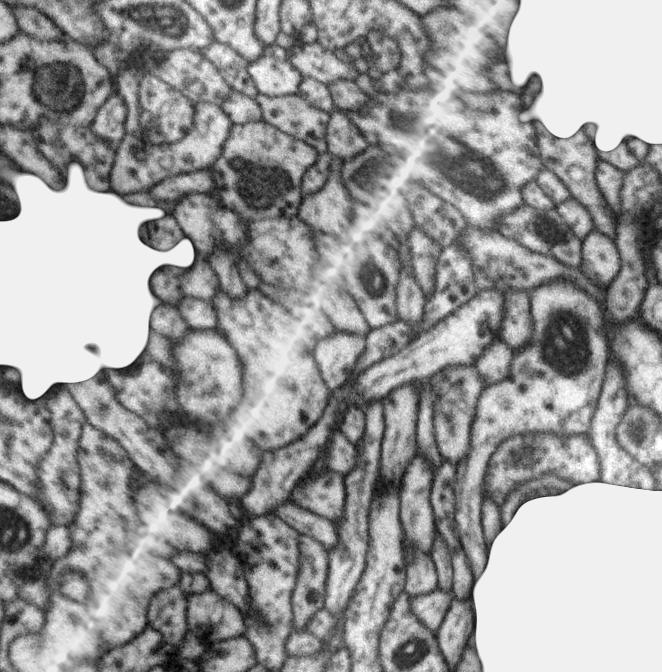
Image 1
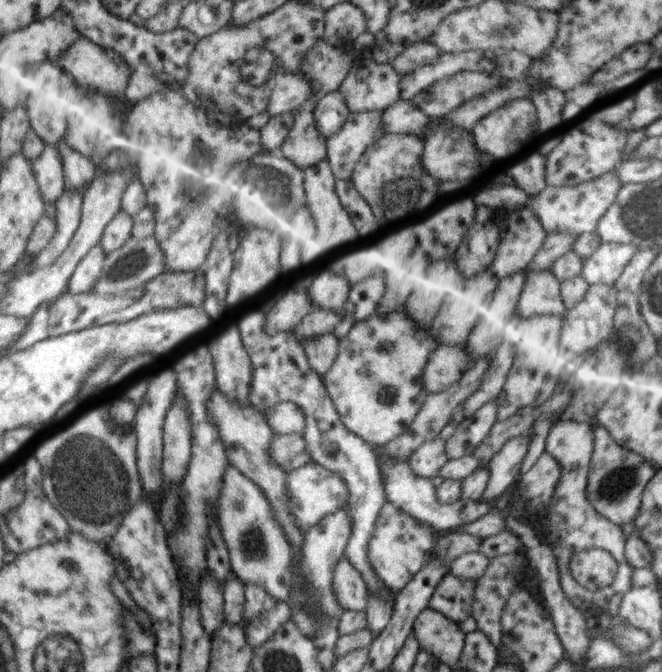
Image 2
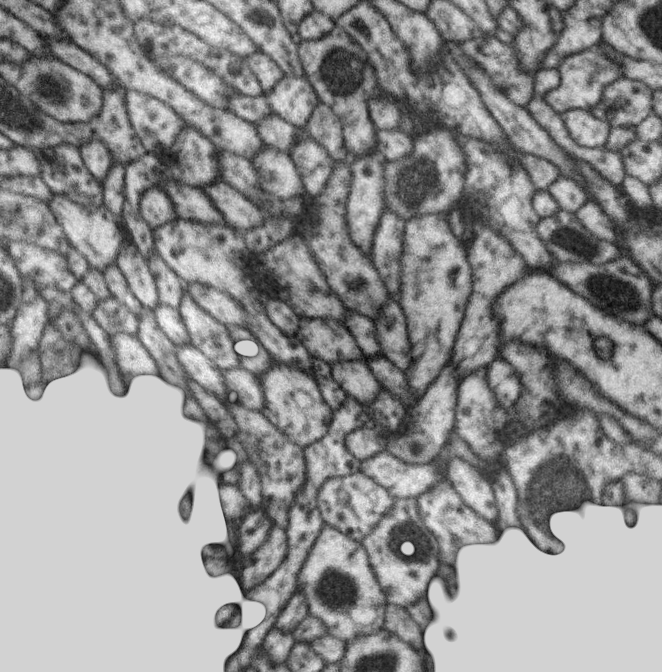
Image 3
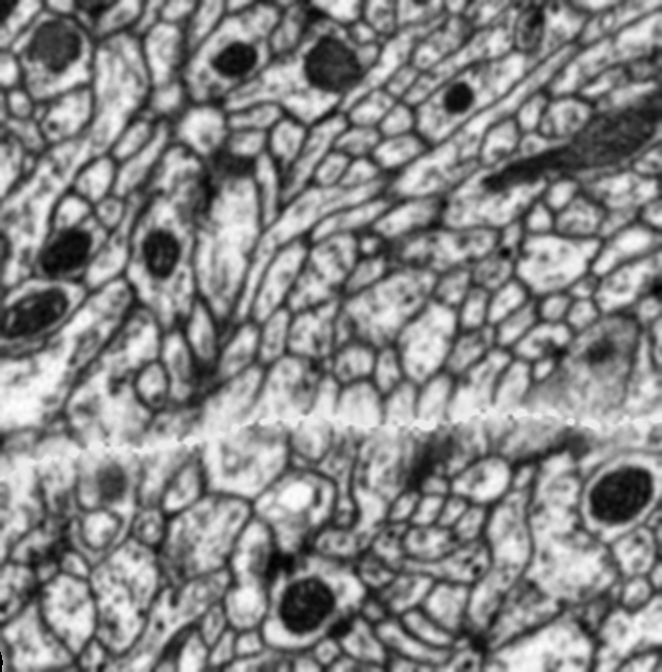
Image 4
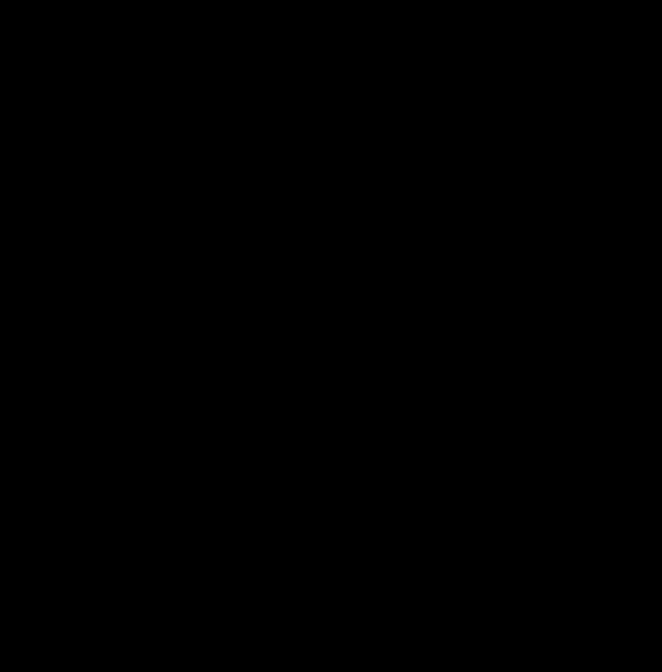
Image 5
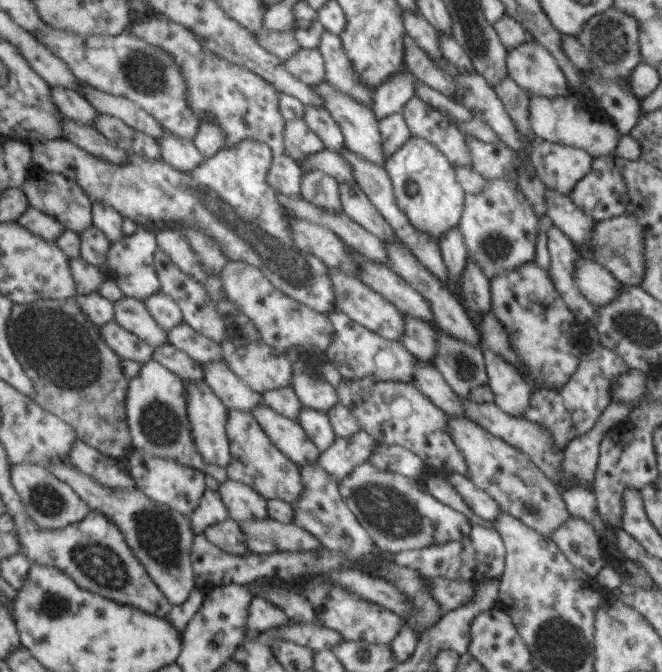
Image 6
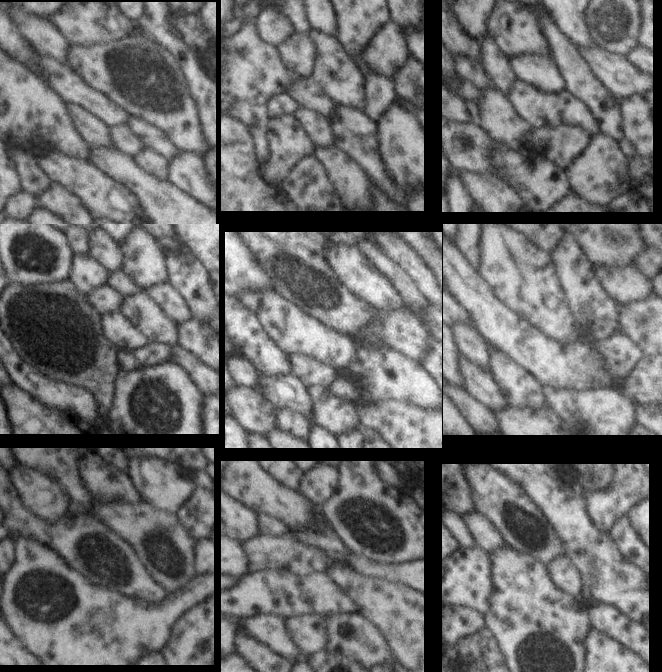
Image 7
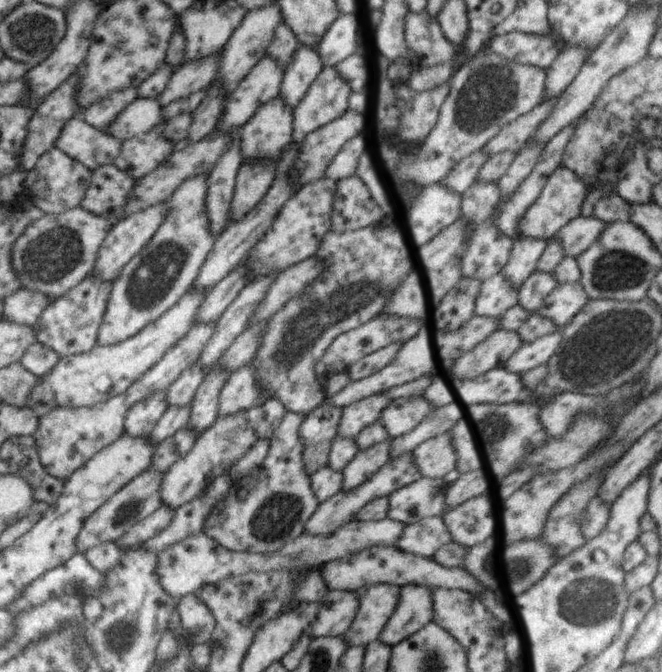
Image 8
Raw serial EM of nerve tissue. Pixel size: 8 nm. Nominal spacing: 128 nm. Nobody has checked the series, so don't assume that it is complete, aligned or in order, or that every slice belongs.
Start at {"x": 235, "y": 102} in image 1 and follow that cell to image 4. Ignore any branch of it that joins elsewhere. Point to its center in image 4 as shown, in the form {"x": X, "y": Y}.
{"x": 359, "y": 141}

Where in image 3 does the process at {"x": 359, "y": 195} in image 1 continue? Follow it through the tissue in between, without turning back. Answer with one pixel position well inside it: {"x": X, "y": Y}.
{"x": 430, "y": 183}

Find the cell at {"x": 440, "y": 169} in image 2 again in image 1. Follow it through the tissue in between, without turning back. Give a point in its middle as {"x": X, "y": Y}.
{"x": 137, "y": 166}

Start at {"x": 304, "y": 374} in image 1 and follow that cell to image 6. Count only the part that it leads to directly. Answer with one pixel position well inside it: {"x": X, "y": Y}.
{"x": 315, "y": 424}

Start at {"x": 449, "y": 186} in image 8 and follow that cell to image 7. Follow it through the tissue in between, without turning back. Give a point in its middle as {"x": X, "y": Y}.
{"x": 152, "y": 138}

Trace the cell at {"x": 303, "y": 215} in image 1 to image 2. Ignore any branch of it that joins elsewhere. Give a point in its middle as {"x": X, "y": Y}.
{"x": 336, "y": 236}

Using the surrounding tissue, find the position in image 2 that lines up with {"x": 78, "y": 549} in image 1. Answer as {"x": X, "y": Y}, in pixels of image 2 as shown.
{"x": 589, "y": 540}

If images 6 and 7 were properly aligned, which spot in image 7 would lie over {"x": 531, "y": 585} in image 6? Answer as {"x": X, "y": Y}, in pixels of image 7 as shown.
{"x": 518, "y": 601}

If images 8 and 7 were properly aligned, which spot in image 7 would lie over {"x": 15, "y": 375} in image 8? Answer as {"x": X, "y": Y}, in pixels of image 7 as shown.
{"x": 657, "y": 364}

